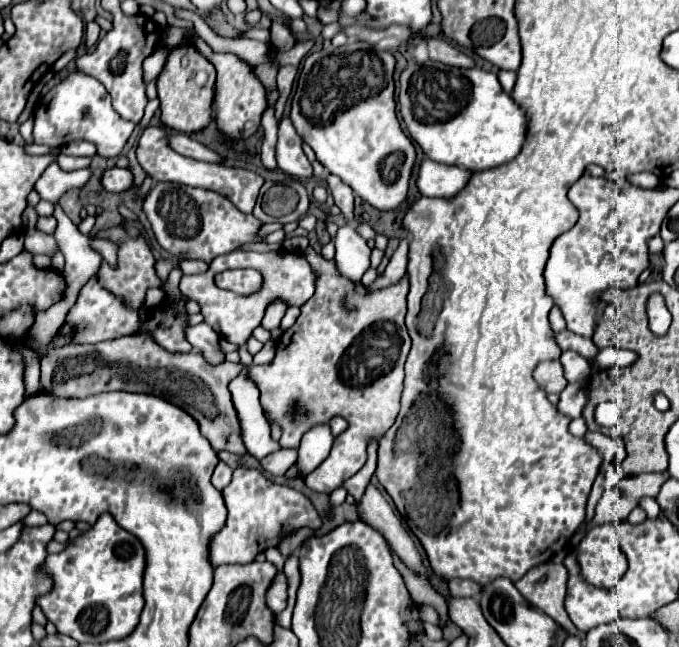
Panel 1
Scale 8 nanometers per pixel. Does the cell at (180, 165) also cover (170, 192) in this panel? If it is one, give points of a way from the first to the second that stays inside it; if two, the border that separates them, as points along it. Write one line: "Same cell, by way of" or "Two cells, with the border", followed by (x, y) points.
Two cells, with the border (154, 181), (176, 182), (186, 184), (187, 186), (213, 190), (213, 192), (218, 192), (221, 196), (229, 198), (241, 212), (248, 213)

